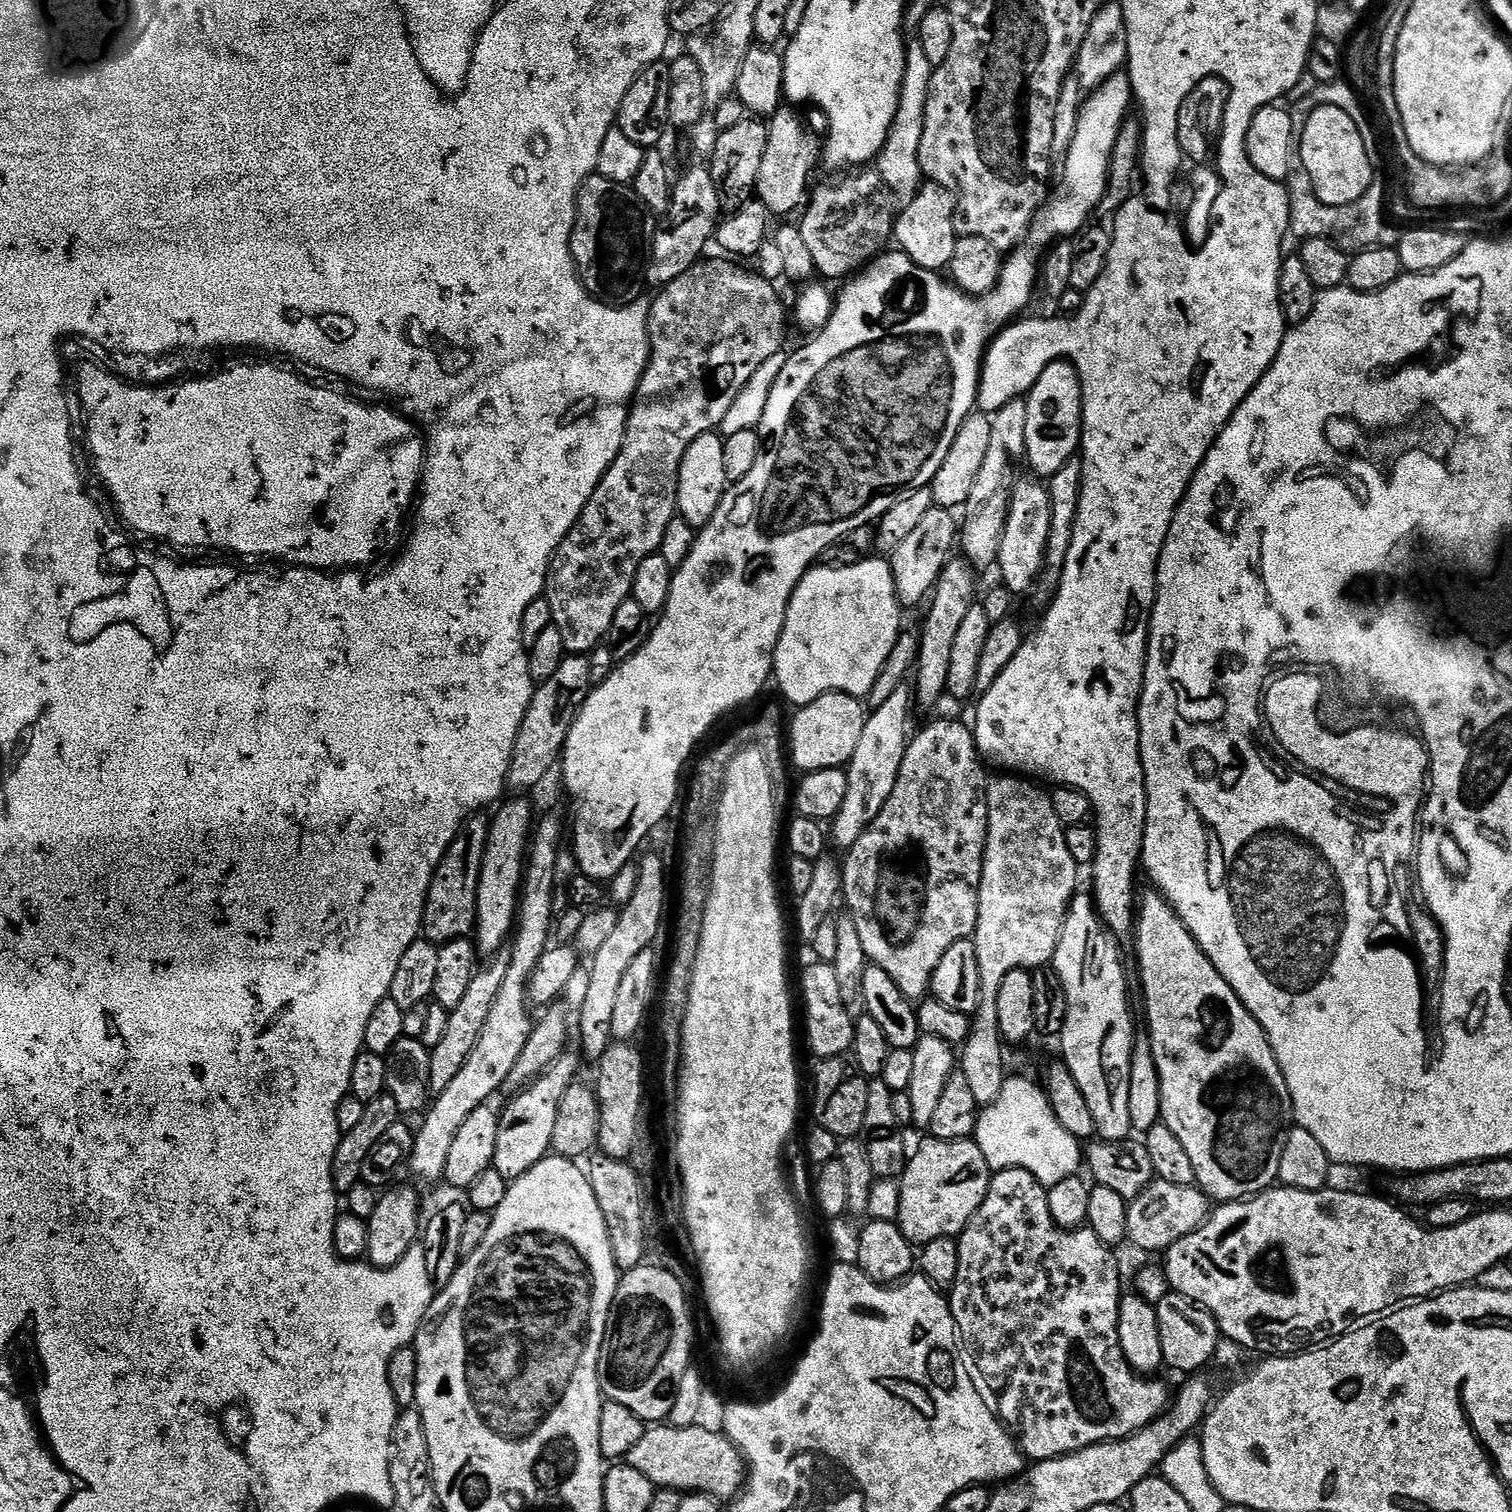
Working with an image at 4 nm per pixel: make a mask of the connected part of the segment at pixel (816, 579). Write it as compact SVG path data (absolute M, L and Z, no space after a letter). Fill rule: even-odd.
M867 558L857 565L809 568L788 603L784 629L776 647L774 684L776 680L781 694L792 706L809 704L827 692L848 692L857 698L867 697L902 633L900 612L902 605L896 596L896 574L887 559Z

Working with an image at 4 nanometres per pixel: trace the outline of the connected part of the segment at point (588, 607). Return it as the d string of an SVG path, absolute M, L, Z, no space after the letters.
M705 259L703 262L698 262L693 268L686 270L686 274L674 278L674 282L663 285L659 289L660 297L654 302L651 301L650 315L648 317L648 337L652 347L652 359L647 372L640 379L636 398L632 402L628 417L628 433L624 435L622 450L618 454L618 458L614 458L614 462L606 470L602 482L598 482L598 490L594 490L590 502L586 502L578 522L569 530L564 541L558 546L558 550L552 556L552 564L548 567L546 599L550 602L552 623L556 624L558 631L562 633L562 642L566 642L566 653L568 654L588 654L605 643L610 626L614 622L614 614L618 611L618 606L622 606L622 602L626 602L632 595L632 587L634 586L634 578L638 574L638 566L642 566L642 562L648 556L659 553L662 534L666 534L666 526L670 526L672 519L678 515L676 506L678 474L682 466L682 458L686 454L690 442L694 442L694 438L698 438L702 434L719 429L726 417L728 417L730 406L734 406L738 394L750 382L750 378L754 378L754 374L760 369L762 362L774 358L774 354L778 354L785 347L783 345L784 335L788 332L790 316L789 313L788 316L784 313L784 304L780 301L780 296L776 293L775 286L766 277L755 276L754 273L747 272L746 269L739 268L736 264L731 264L733 262L731 259L722 259L724 260Z

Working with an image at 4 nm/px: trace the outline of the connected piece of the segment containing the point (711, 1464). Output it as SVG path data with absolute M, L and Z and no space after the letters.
M649 1427L634 1445L634 1450L630 1450L626 1462L634 1466L634 1470L646 1474L657 1488L674 1488L681 1494L706 1492L721 1502L731 1501L741 1495L746 1484L744 1454L723 1431L711 1432L700 1427Z

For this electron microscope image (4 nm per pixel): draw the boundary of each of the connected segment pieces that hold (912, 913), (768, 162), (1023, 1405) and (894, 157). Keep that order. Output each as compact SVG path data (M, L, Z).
M936 718L933 724L928 724L920 733L913 735L908 742L908 749L902 762L902 770L898 770L898 782L894 782L894 790L882 806L878 818L874 818L872 825L867 828L858 838L858 842L853 848L847 849L843 857L843 903L848 903L847 911L852 917L852 921L858 926L858 938L862 938L862 950L866 950L869 961L876 964L890 978L894 978L898 990L906 994L906 998L913 1002L919 1002L929 995L934 970L938 970L938 962L942 962L946 950L954 946L954 942L967 940L976 931L978 922L978 904L980 902L980 883L982 882L982 872L984 870L984 851L986 850L986 838L988 837L988 806L987 788L989 777L984 777L985 761L980 755L980 749L976 747L976 737L973 729L968 728L956 718Z
M781 106L767 121L766 155L762 158L762 166L758 170L756 196L772 210L787 202L788 188L793 188L801 198L807 197L810 192L808 179L811 178L816 163L819 165L822 160L821 141L816 141L815 134L804 125L803 118L795 111L799 112L795 107Z
M1021 1168L999 1169L992 1177L982 1206L978 1206L978 1210L960 1233L958 1241L957 1278L950 1287L952 1317L956 1323L958 1339L970 1360L972 1355L971 1363L974 1365L975 1375L988 1383L987 1391L990 1396L992 1391L991 1399L994 1401L996 1415L1018 1441L1020 1451L1029 1461L1053 1460L1095 1444L1105 1444L1108 1440L1121 1440L1134 1435L1164 1415L1170 1404L1167 1386L1162 1381L1156 1380L1160 1378L1145 1378L1137 1374L1130 1366L1130 1362L1126 1362L1126 1354L1122 1352L1118 1340L1118 1310L1122 1289L1120 1289L1120 1268L1116 1265L1115 1258L1108 1253L1111 1252L1109 1245L1104 1244L1102 1238L1098 1238L1098 1234L1094 1234L1090 1227L1059 1228L1050 1212L1048 1189L1038 1182L1038 1178L1034 1178L1034 1174Z
M918 42L907 45L906 70L904 81L900 91L900 105L898 114L894 118L892 128L888 131L888 137L878 157L878 171L883 180L888 184L893 197L897 201L907 202L920 191L922 187L922 173L918 162L918 146L922 142L922 130L924 129L924 107L930 90L932 63L926 58L926 50Z

